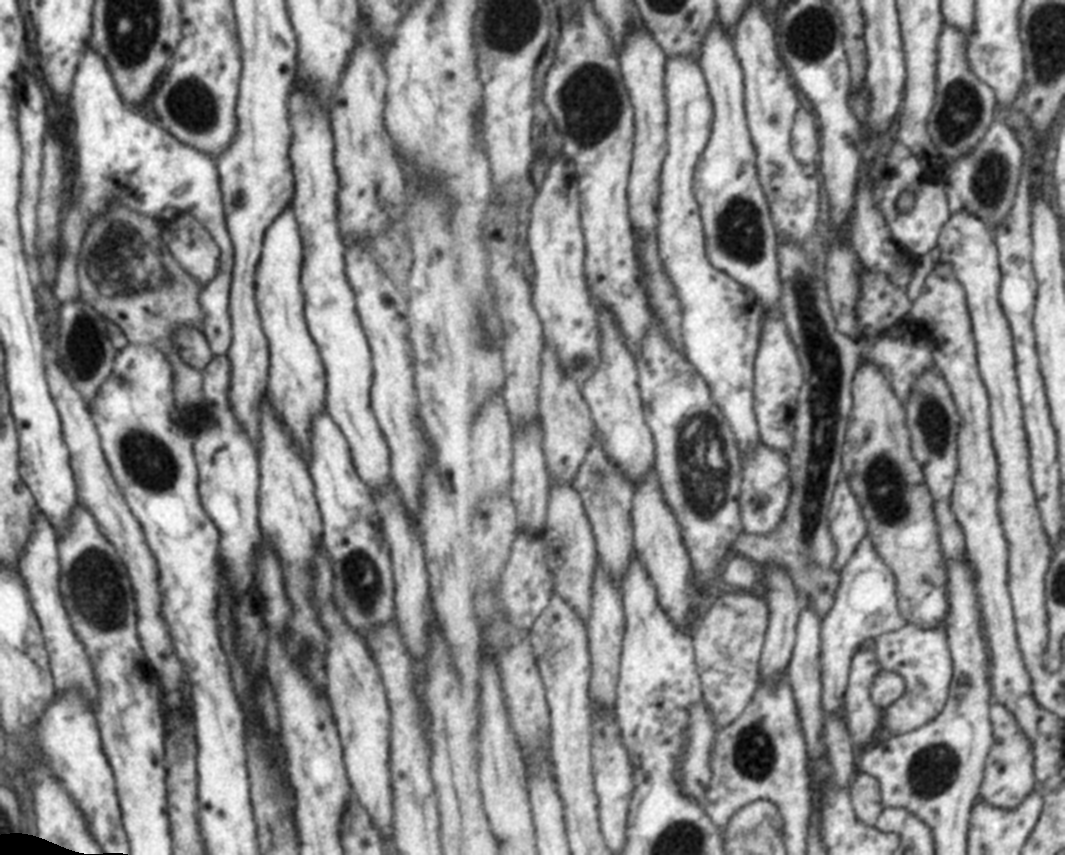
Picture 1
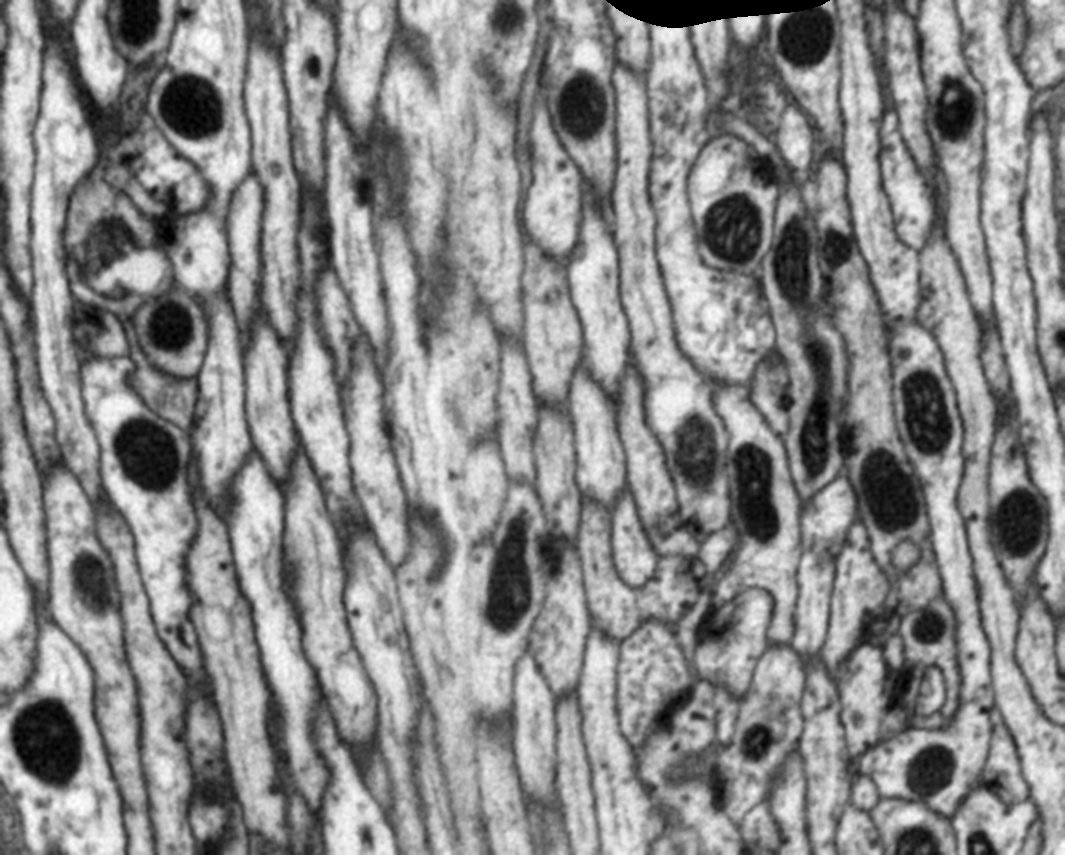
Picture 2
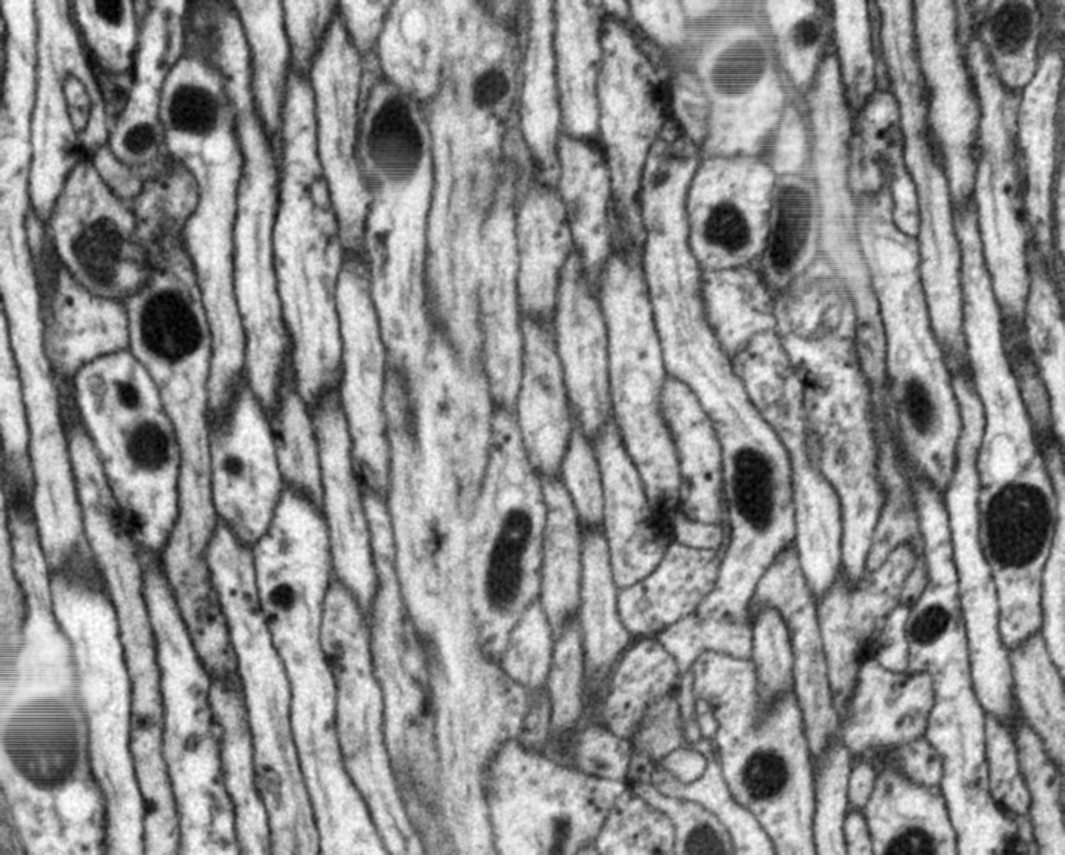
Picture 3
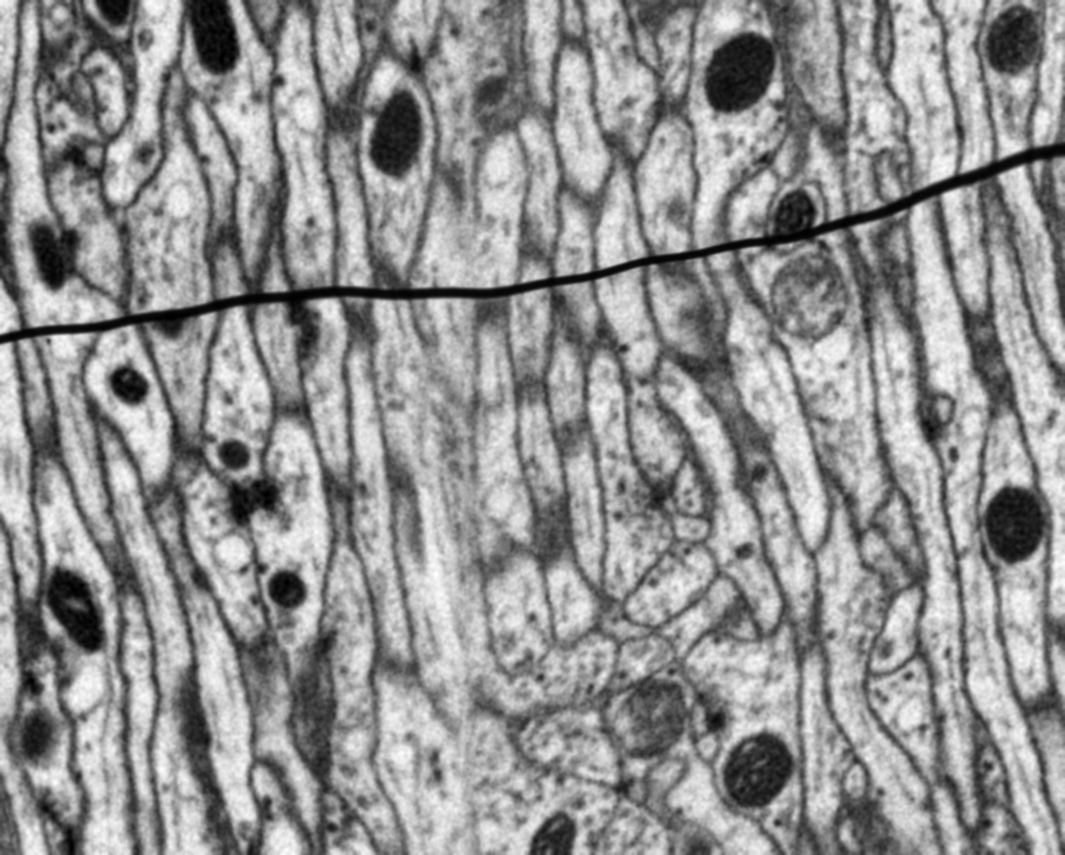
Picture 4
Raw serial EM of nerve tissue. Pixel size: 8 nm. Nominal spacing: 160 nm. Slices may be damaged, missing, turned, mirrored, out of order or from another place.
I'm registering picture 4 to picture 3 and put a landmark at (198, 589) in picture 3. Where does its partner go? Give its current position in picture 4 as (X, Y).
(197, 584)

